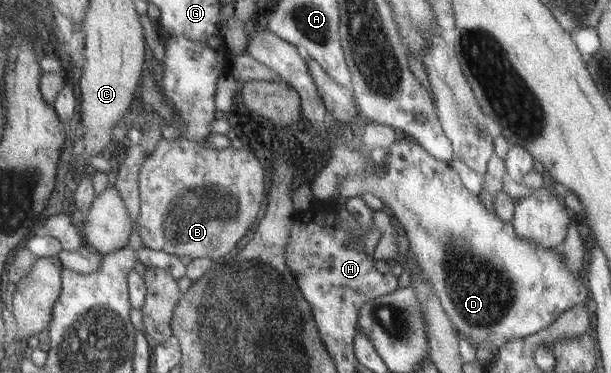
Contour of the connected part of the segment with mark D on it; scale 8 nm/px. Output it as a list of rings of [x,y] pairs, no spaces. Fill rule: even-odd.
[[[407,138],[397,140],[388,152],[385,177],[376,177],[371,171],[351,175],[340,182],[339,197],[349,199],[371,192],[391,207],[394,220],[406,231],[410,256],[422,266],[444,312],[462,337],[501,347],[509,340],[526,338],[543,331],[573,307],[592,307],[591,291],[583,275],[572,272],[561,247],[545,248],[534,240],[517,236],[511,221],[501,221],[496,214],[489,213],[481,198],[468,189],[460,180],[460,173],[448,161],[439,160],[428,149]]]

